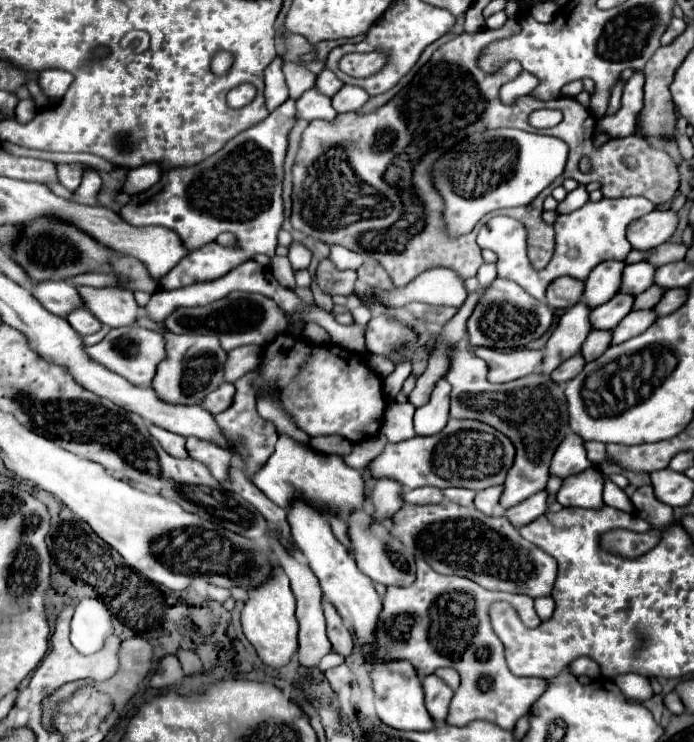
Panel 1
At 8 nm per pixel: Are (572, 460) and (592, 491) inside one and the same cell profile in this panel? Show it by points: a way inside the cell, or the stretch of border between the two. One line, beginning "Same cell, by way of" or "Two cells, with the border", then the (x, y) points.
Two cells, with the border (563, 480), (566, 480), (569, 476), (575, 475), (576, 473), (581, 473), (582, 471), (584, 471), (584, 469), (587, 469), (591, 466)

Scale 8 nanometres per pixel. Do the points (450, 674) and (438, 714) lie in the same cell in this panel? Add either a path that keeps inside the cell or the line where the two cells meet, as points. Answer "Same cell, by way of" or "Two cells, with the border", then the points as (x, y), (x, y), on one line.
Two cells, with the border (434, 672), (438, 677), (440, 677), (441, 680), (445, 681), (445, 684), (448, 684), (448, 687), (450, 689), (455, 690)

